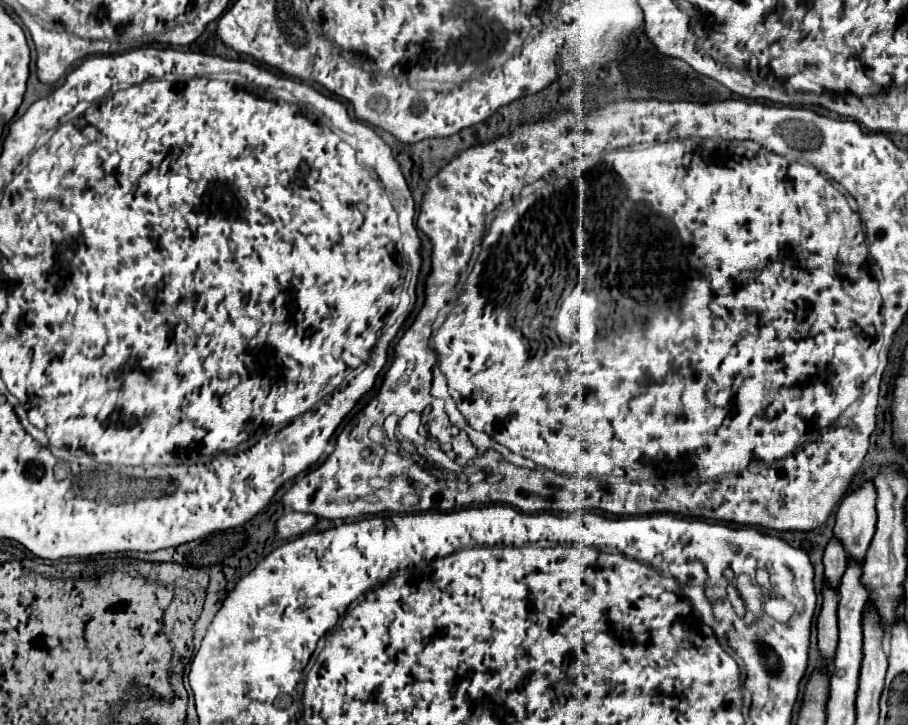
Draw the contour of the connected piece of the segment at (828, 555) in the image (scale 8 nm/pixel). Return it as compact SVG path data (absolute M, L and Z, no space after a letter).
M831 539L831 543L827 545L823 565L825 565L825 579L831 577L831 581L835 581L835 589L839 589L839 577L843 577L843 569L847 569L847 555L837 539Z

